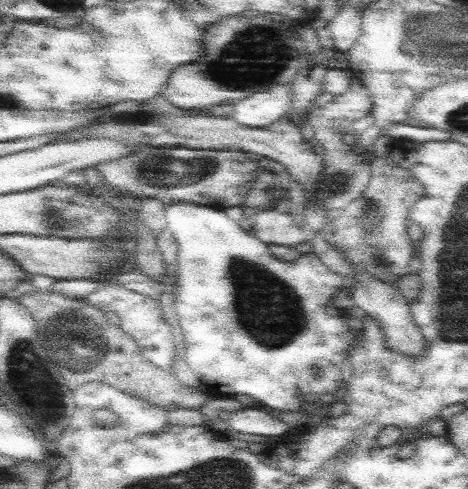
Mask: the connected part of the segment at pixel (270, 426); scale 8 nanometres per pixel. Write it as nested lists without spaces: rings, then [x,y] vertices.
[[[248,406],[238,411],[233,411],[225,416],[229,428],[243,434],[257,434],[257,436],[282,436],[291,433],[285,422],[276,415],[267,413],[259,406]]]

